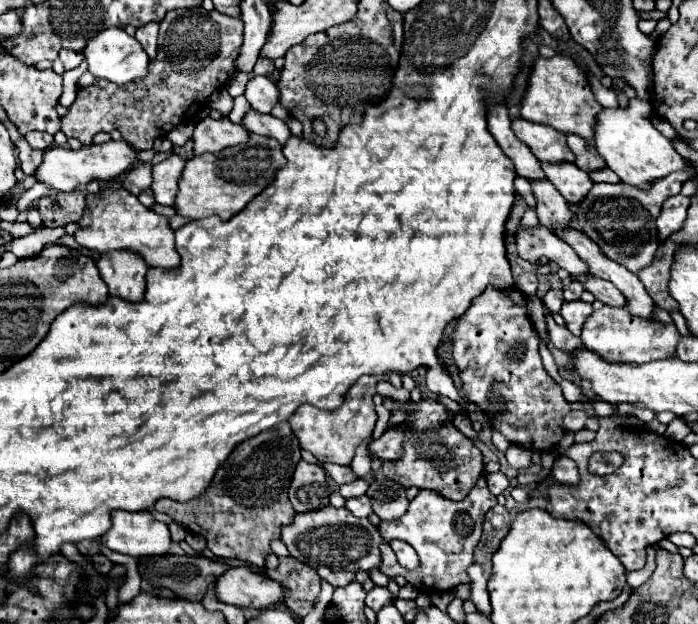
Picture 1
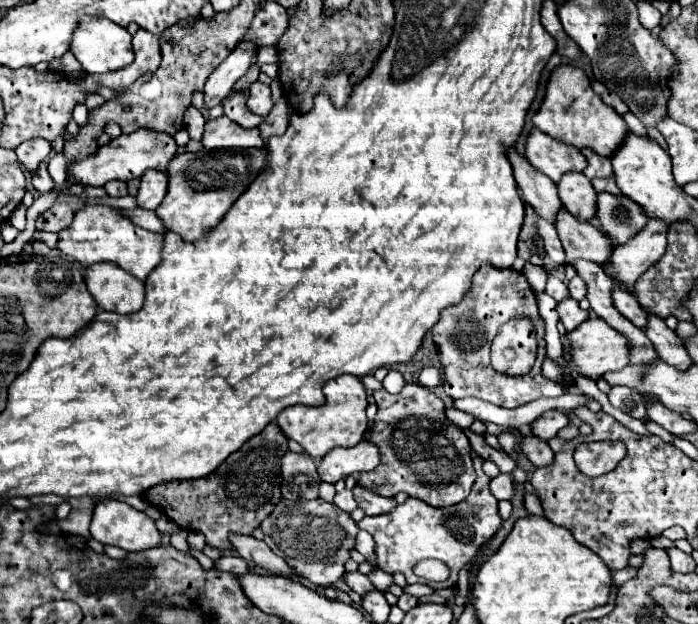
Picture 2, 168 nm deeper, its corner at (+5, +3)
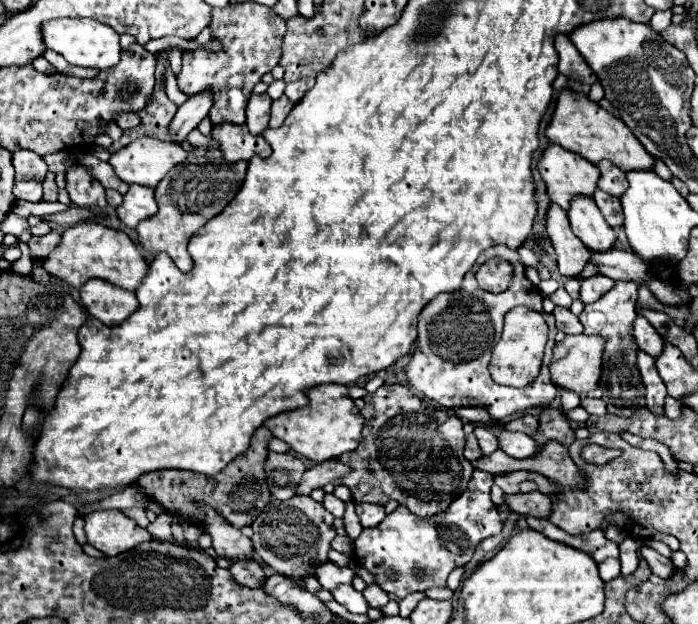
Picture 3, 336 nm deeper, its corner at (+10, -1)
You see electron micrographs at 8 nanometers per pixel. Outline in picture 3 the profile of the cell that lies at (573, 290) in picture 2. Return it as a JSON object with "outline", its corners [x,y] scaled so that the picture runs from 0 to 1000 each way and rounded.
{"outline":[[[851,441],[845,447],[837,447],[834,450],[834,463],[831,463],[831,482],[834,486],[857,482],[877,460],[880,460],[880,450],[874,444],[868,444],[868,441]]]}

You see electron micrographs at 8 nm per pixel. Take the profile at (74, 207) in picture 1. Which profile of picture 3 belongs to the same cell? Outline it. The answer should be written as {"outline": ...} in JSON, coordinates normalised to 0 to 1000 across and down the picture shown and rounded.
{"outline":[[[72,370],[69,377],[63,380],[46,380],[40,386],[40,399],[43,399],[43,415],[46,418],[63,418],[72,402],[80,396],[80,389],[86,386],[86,370]]]}

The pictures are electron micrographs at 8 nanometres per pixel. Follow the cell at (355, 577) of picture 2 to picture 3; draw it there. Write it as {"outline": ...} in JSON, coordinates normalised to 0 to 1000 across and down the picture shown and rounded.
{"outline":[[[473,899],[453,905],[450,921],[453,921],[456,934],[470,947],[481,944],[481,938],[487,938],[487,934],[504,934],[504,928],[507,928],[507,915],[501,909],[484,909]]]}

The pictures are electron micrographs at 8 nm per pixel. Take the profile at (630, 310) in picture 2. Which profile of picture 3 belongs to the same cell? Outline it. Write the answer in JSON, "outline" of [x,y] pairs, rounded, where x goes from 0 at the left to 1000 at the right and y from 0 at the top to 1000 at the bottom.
{"outline":[[[914,508],[911,511],[911,521],[908,521],[908,540],[911,540],[911,550],[914,556],[928,566],[931,572],[946,572],[948,569],[948,559],[951,559],[951,543],[940,534],[940,527],[923,511],[923,508]]]}

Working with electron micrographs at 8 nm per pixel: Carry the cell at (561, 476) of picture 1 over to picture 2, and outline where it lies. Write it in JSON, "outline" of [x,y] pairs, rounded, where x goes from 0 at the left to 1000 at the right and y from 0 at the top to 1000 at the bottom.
{"outline":[[[746,700],[746,720],[749,729],[766,745],[766,748],[787,748],[792,745],[792,723],[784,713],[784,707],[772,704],[772,700]]]}

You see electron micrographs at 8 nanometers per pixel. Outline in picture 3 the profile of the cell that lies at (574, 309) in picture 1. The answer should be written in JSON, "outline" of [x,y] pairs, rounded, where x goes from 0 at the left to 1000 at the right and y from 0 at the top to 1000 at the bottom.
{"outline":[[[797,492],[791,502],[797,508],[799,530],[808,530],[811,537],[828,537],[828,534],[834,534],[834,518],[831,518],[831,511],[825,505],[817,502],[817,495]]]}

